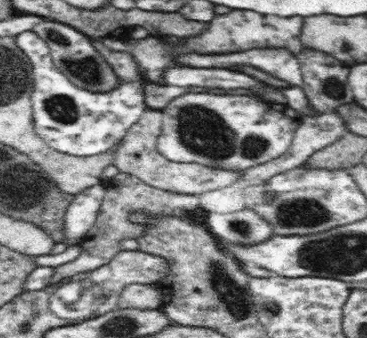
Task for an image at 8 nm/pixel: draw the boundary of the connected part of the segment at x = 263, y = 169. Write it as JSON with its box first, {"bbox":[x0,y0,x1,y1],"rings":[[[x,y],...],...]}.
{"bbox":[241,112,349,182],"rings":[[[327,112],[321,116],[303,116],[301,126],[295,132],[289,152],[277,160],[265,162],[241,174],[241,180],[253,182],[257,178],[271,178],[281,172],[303,168],[305,162],[321,148],[331,146],[349,132],[347,122],[337,112]]]}

